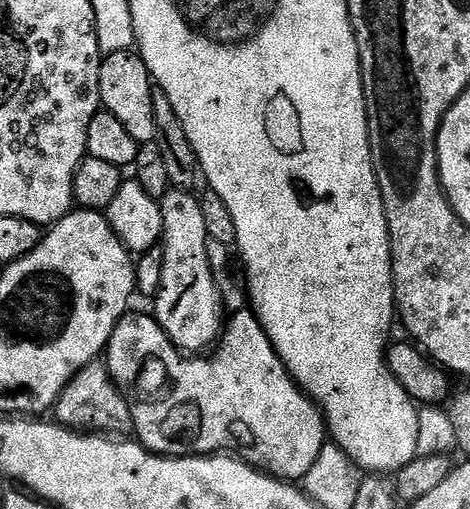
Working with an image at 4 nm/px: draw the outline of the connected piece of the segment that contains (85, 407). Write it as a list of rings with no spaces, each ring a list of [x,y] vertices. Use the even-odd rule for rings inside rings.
[[[96,360],[82,366],[65,384],[53,407],[53,418],[60,426],[80,432],[110,432],[127,436],[133,430],[133,416],[127,398],[102,361]],[[55,414],[55,415],[54,415]]]

